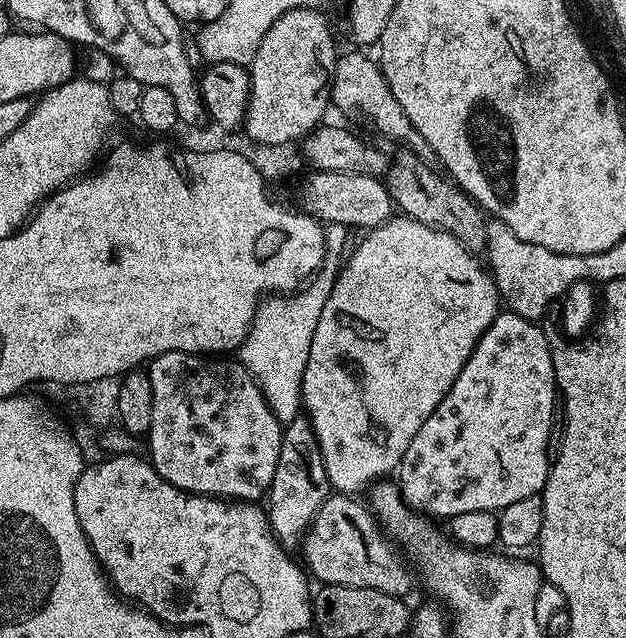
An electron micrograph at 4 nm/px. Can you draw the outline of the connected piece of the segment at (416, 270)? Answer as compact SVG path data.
M405 216L391 217L389 222L382 226L375 226L365 235L366 238L354 251L345 259L344 265L338 271L338 278L334 281L332 292L328 296L328 300L324 304L324 312L320 312L320 324L316 324L316 332L312 336L312 348L308 348L308 364L304 364L304 376L302 377L302 404L304 407L305 417L309 418L312 428L316 432L316 440L320 444L320 452L324 456L324 468L328 472L328 480L331 487L339 494L357 495L357 490L365 491L371 484L385 479L387 476L393 475L398 467L402 464L404 452L408 452L408 444L412 444L412 436L416 436L416 432L420 432L420 428L424 424L424 420L428 420L428 416L432 416L432 412L436 412L436 408L440 404L440 400L444 400L444 396L452 388L452 384L456 384L456 376L460 376L460 372L464 368L464 364L468 360L468 356L472 356L472 352L476 348L478 338L488 328L488 324L492 324L494 317L500 313L500 295L498 286L487 267L477 262L475 255L464 248L464 244L460 244L460 240L456 240L456 236L452 236L443 230L436 230L433 226L425 226L416 221L414 218Z

